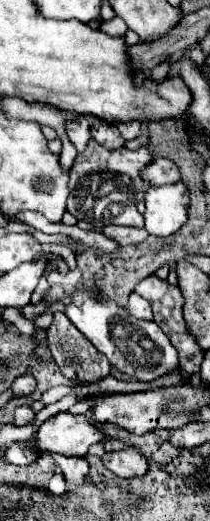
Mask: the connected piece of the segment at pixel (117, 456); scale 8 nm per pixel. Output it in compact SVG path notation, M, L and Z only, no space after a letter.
M125 447L125 449L115 451L115 453L105 453L101 457L101 461L117 477L131 479L131 477L141 477L141 475L147 473L145 457L133 447Z

